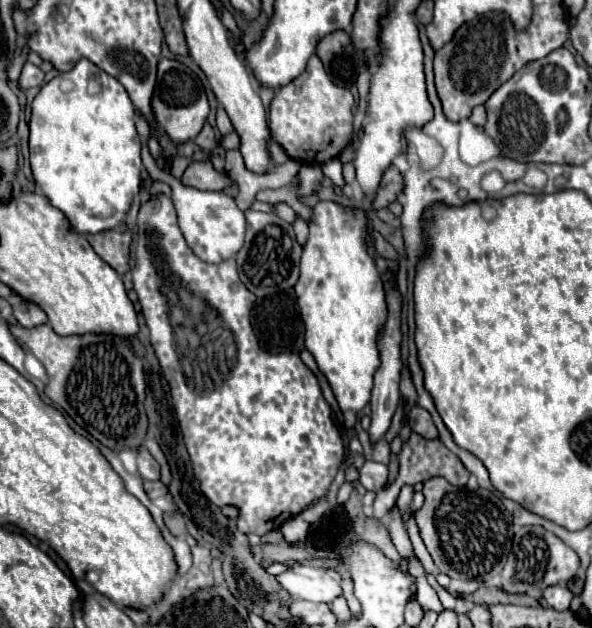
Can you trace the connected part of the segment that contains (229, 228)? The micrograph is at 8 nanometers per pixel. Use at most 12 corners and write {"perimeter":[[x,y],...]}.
{"perimeter":[[136,115],[143,165],[171,199],[189,249],[221,263],[241,249],[245,215],[233,197],[185,187],[160,169]]}

